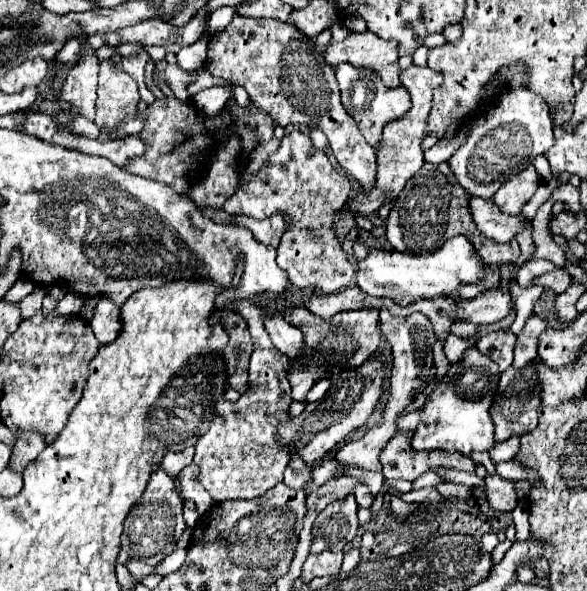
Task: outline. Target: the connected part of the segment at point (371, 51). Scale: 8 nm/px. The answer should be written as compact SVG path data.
M350 32L344 42L334 42L326 48L326 62L336 66L338 62L352 62L354 66L374 68L388 88L400 86L398 44L386 42L376 34Z

